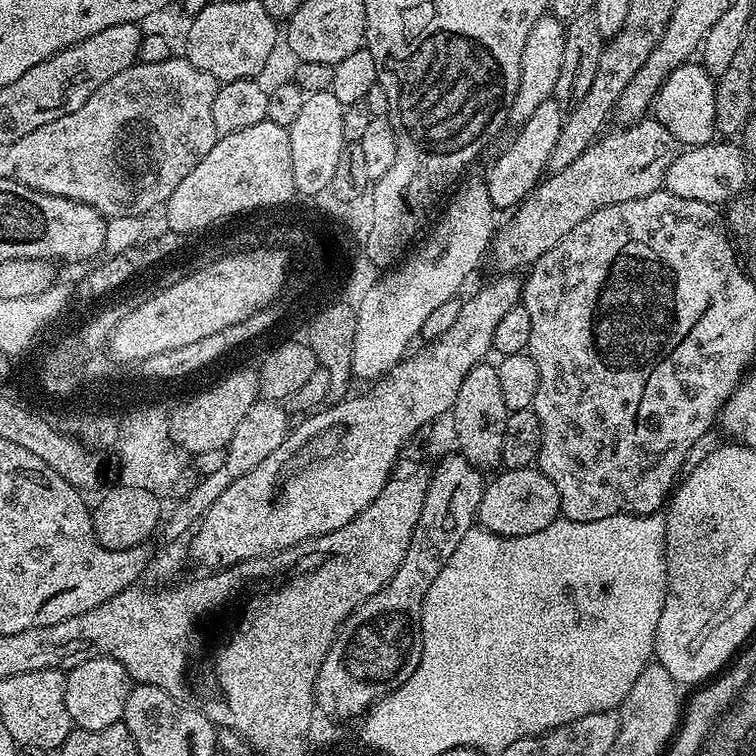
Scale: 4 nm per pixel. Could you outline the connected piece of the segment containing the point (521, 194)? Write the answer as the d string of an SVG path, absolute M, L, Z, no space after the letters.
M553 98L542 102L530 118L515 129L516 137L504 148L504 153L488 168L486 183L490 202L497 210L515 209L535 190L548 167L550 150L554 150L554 142L558 142L558 130L564 125L565 109L559 100Z

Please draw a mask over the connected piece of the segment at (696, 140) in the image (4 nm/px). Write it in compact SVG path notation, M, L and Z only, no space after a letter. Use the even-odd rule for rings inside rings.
M700 62L678 65L656 92L650 112L658 122L662 122L662 126L666 126L666 130L670 130L670 134L674 134L677 145L713 143L716 126L716 82L712 73Z

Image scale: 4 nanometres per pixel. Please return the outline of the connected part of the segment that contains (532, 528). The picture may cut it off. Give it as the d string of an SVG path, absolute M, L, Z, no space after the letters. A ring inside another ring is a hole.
M539 467L510 468L501 473L501 476L496 476L493 480L491 477L484 485L484 493L476 511L479 527L498 536L525 536L538 534L538 530L546 530L546 526L557 520L560 516L558 490L554 490L554 482L550 482L550 478L546 478L546 474L542 474Z

